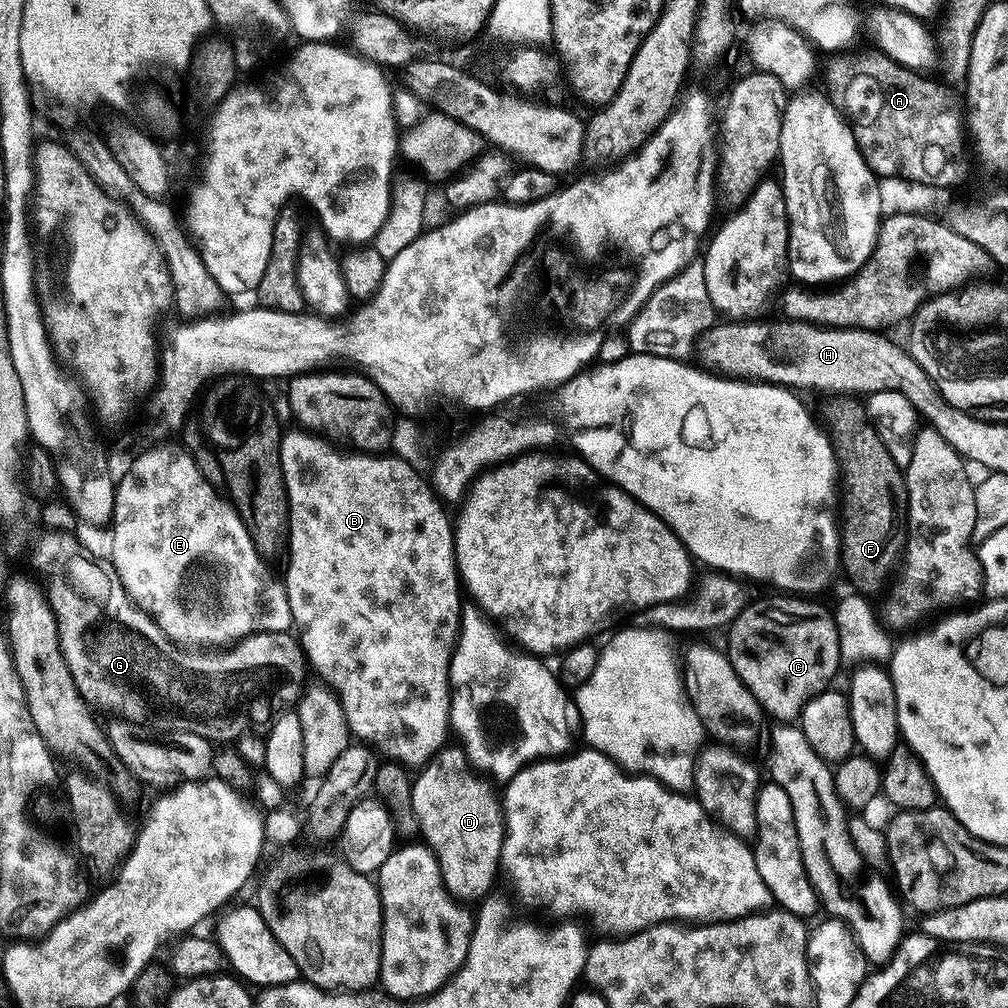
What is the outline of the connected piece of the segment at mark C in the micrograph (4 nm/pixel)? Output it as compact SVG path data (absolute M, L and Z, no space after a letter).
M772 594L769 600L756 600L745 604L732 623L727 625L728 661L734 666L738 678L750 690L750 694L764 712L768 711L776 722L796 722L800 712L819 692L829 691L836 671L842 667L839 652L838 630L833 613L820 604L812 604L808 598L793 598L788 594Z

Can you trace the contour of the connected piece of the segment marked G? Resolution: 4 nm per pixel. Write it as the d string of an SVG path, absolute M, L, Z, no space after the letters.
M99 563L95 564L94 570L90 574L90 581L94 582L94 591L96 592L96 616L88 624L88 628L82 632L82 636L84 636L82 640L72 640L70 634L61 634L61 636L66 636L66 642L60 642L60 644L66 644L66 646L72 646L72 652L67 652L64 655L66 658L66 666L70 666L70 674L74 678L76 688L80 692L80 697L88 701L89 705L95 706L97 709L99 709L98 707L109 708L112 714L126 720L131 720L133 724L153 724L156 730L160 732L189 732L190 734L204 736L209 742L232 742L235 741L232 739L240 732L240 696L248 696L244 700L244 716L252 724L265 723L264 725L267 725L273 719L274 714L279 713L285 706L292 706L297 703L302 691L300 678L304 672L303 667L305 668L306 662L302 657L302 649L295 635L289 634L288 632L255 632L254 635L248 636L244 640L238 640L235 644L225 647L223 650L193 650L188 656L180 656L181 645L167 636L153 622L151 616L147 612L143 612L129 598L128 592L122 586L120 579L109 571L107 567L101 566Z

